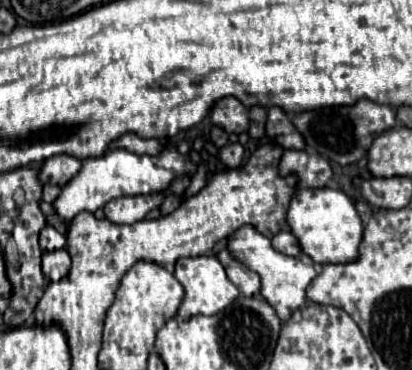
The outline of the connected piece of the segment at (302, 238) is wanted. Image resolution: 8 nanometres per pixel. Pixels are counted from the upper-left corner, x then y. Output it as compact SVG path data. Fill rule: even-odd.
M297 189L289 211L287 223L299 239L301 249L315 263L351 263L359 257L359 243L363 239L363 223L353 201L337 189Z

